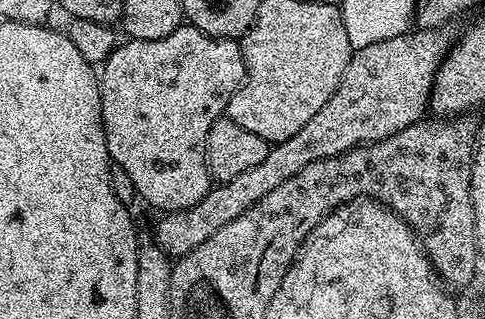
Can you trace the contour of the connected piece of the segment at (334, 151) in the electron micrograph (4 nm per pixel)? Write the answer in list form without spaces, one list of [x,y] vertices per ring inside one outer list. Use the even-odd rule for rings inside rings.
[[[416,28],[408,33],[394,37],[383,37],[369,45],[354,48],[349,54],[347,71],[335,87],[335,95],[315,111],[315,115],[291,139],[276,142],[270,148],[267,159],[256,167],[235,175],[235,179],[214,184],[195,207],[180,209],[174,213],[165,213],[157,225],[155,240],[162,251],[170,258],[183,257],[203,239],[211,239],[219,227],[227,227],[243,215],[263,195],[275,191],[279,183],[291,179],[307,163],[319,159],[331,159],[353,149],[356,145],[370,145],[372,141],[382,141],[403,127],[411,127],[422,120],[429,109],[429,93],[433,89],[433,80],[439,67],[445,61],[455,44],[452,28],[440,29]]]

